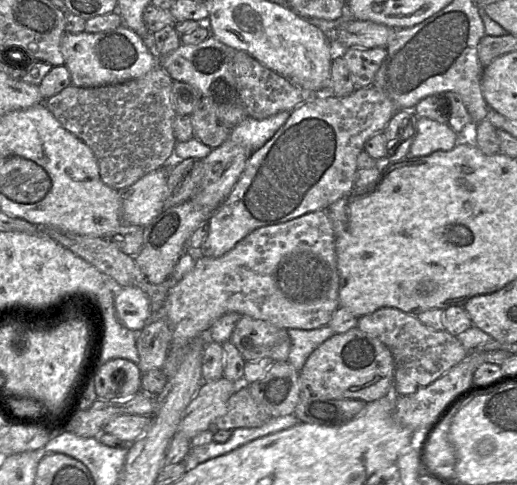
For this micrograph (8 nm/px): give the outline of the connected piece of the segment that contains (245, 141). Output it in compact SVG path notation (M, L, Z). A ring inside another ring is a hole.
M281 111L265 119L246 117L231 129L228 140L242 146L248 153L253 153L284 125L290 114L289 111Z

